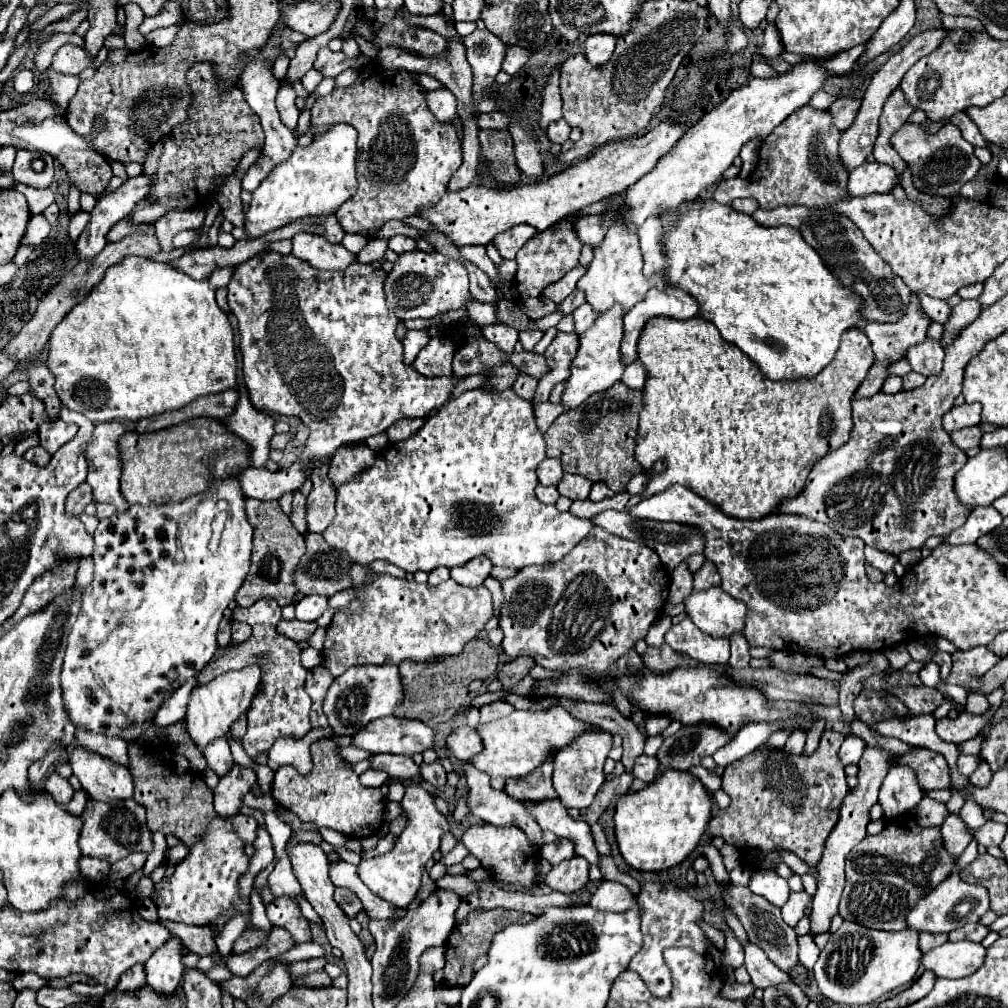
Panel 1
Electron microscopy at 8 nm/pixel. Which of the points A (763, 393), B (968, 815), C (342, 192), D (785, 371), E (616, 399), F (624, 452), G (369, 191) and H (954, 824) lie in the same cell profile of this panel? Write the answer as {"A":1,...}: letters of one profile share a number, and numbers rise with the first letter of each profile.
{"A":1,"B":2,"C":3,"D":4,"E":5,"F":5,"G":6,"H":7}

